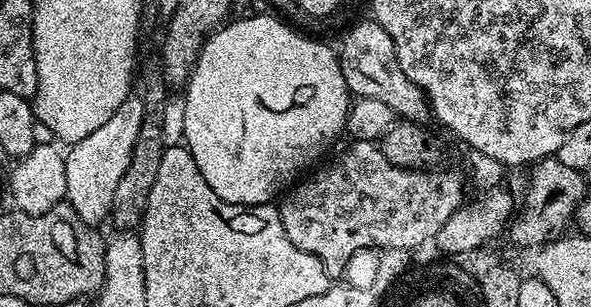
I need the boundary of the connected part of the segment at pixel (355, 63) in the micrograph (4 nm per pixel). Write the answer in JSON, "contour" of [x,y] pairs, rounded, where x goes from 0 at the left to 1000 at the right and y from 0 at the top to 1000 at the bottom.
{"contour":[[[631,65],[602,75],[580,117],[579,153],[574,147],[569,173],[575,221],[582,235],[585,280],[591,287],[594,309],[643,326],[646,336],[657,339],[657,352],[663,352],[668,375],[695,397],[714,404],[723,394],[721,381],[724,388],[729,381],[731,362],[728,336],[721,326],[721,303],[704,274],[697,274],[697,261],[690,261],[690,248],[684,248],[684,221],[677,221],[677,195],[670,195],[670,156],[663,143],[663,117],[657,117],[657,104],[650,104],[650,91],[643,75]]]}

